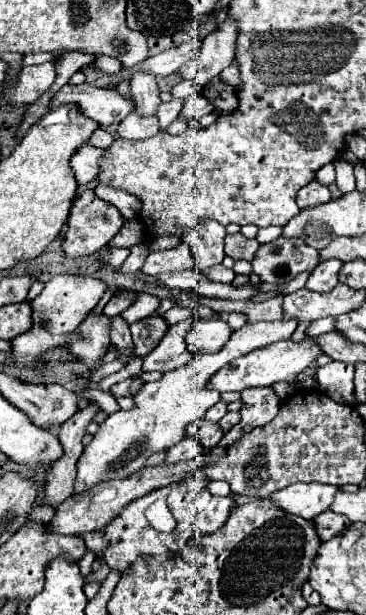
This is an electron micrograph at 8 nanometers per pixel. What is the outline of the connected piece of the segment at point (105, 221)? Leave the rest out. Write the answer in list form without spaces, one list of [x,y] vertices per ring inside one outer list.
[[[85,190],[73,200],[73,206],[69,210],[67,232],[63,234],[63,244],[61,244],[63,252],[67,258],[81,258],[81,256],[93,254],[99,248],[103,248],[119,232],[121,226],[123,226],[121,212],[113,204],[97,198],[93,190]]]

